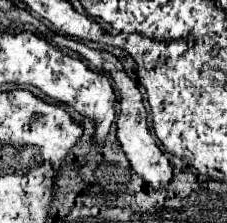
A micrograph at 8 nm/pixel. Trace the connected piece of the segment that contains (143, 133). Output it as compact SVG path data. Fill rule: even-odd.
M105 56L105 62L103 62L103 68L109 66L109 76L113 78L113 82L117 84L117 90L121 94L121 112L117 116L117 140L123 148L123 152L127 154L133 170L147 182L151 184L155 190L159 188L165 188L171 184L173 180L173 166L171 162L165 158L165 152L161 152L161 148L157 146L155 138L151 136L149 132L149 126L147 126L147 112L145 112L145 106L143 106L143 98L141 98L141 92L137 88L137 84L129 78L129 74L123 70L121 62L115 58L115 56Z

